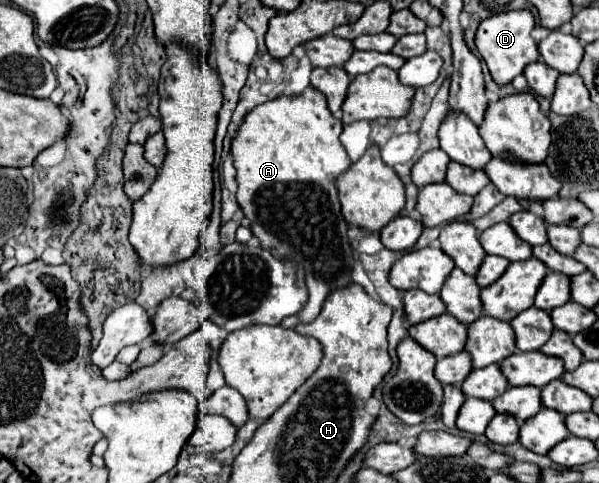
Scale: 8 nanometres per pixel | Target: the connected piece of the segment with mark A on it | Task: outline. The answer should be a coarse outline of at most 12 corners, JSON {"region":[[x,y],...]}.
{"region":[[306,87],[254,107],[232,143],[264,249],[306,271],[314,321],[352,283],[336,177],[342,121]]}

